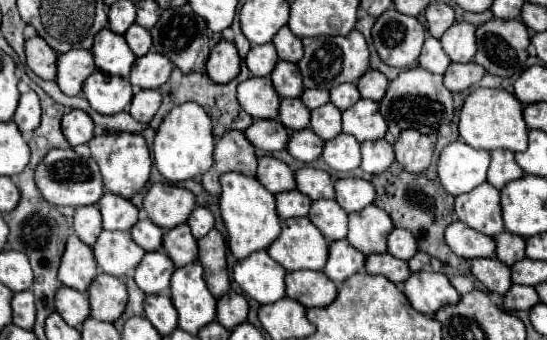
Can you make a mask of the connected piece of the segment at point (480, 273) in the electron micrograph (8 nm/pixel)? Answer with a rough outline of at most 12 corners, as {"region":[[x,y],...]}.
{"region":[[473,259],[471,273],[505,295],[511,269],[497,259]]}

